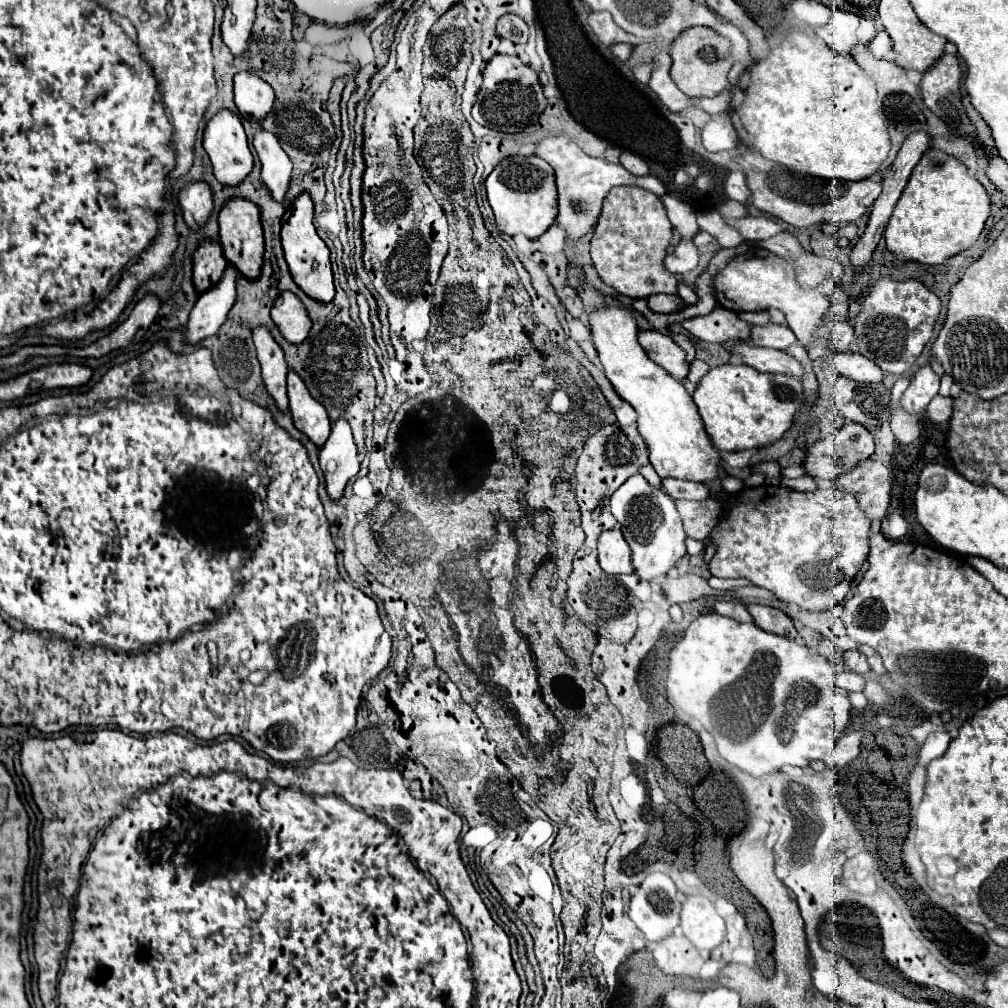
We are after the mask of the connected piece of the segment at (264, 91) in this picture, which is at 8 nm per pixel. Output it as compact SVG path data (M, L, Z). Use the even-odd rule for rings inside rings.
M238 73L234 77L234 103L244 119L260 123L272 111L274 91L256 75Z

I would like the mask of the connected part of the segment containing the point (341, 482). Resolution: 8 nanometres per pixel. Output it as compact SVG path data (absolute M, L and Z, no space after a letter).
M344 419L332 423L332 433L326 445L320 449L320 469L324 471L328 497L338 501L344 495L346 483L360 469L354 437Z

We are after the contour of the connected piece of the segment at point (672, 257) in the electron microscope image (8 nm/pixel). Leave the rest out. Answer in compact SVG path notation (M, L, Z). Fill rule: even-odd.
M680 241L674 252L664 257L664 267L673 274L684 274L698 265L698 249L692 241Z

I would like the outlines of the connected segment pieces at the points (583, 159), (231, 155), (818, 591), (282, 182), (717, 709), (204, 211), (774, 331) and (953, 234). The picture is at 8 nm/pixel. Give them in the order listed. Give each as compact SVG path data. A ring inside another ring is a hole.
M564 135L544 137L540 143L536 143L534 155L542 157L554 169L556 187L558 187L558 217L556 217L556 221L566 229L566 233L572 241L578 241L582 235L586 235L588 231L594 229L594 225L598 223L600 211L602 211L602 201L612 187L616 187L616 185L638 186L659 197L663 197L667 193L664 184L657 177L650 174L636 177L630 171L626 171L620 163L608 163L604 159L588 157L576 143L572 143Z
M228 109L218 111L212 121L208 123L206 131L204 131L204 149L212 161L212 169L214 169L214 177L222 183L222 185L240 185L244 181L244 177L252 171L252 153L248 149L248 141L246 141L246 133L244 127L238 119L238 115L230 113Z
M760 485L728 495L726 503L718 525L708 535L716 545L716 553L710 561L710 573L714 577L748 579L752 585L772 591L780 601L796 603L806 611L826 611L848 597L850 585L868 557L868 535L872 525L866 513L858 507L854 495L838 489L800 493L782 485Z
M258 131L254 137L254 149L262 163L262 181L268 187L274 201L282 203L290 185L292 161L282 151L278 139L268 131Z
M704 613L700 615L696 621L690 623L690 627L686 629L684 637L678 641L678 645L670 651L670 659L668 659L668 679L666 679L666 691L668 691L668 697L672 701L672 705L680 705L682 711L688 709L688 715L692 715L694 719L698 719L706 731L710 731L714 735L714 741L716 741L716 747L718 747L718 753L730 761L732 765L740 767L742 771L754 775L754 777L762 777L766 773L774 773L774 771L780 771L784 765L796 765L796 767L806 767L810 765L810 761L814 759L822 759L834 745L836 741L840 739L840 735L844 733L848 721L850 721L850 701L848 701L848 691L844 689L838 689L834 685L834 669L830 665L830 661L826 657L822 657L816 649L810 649L802 643L796 643L788 637L780 637L780 635L772 635L772 633L766 633L762 631L760 627L756 627L754 623L738 623L730 617L724 617L724 615L718 615L718 613Z
M198 181L198 183L188 185L180 193L180 205L182 205L184 221L192 231L198 231L200 227L204 227L214 209L212 191L210 191L208 183Z
M770 323L766 327L752 325L750 341L754 345L760 345L760 347L774 347L774 349L784 351L784 349L788 349L796 341L796 335L792 333L790 327L776 325L776 323Z
M928 149L914 167L888 221L884 231L886 249L902 261L940 265L978 241L988 215L990 199L982 183L970 177L968 169L956 157Z

